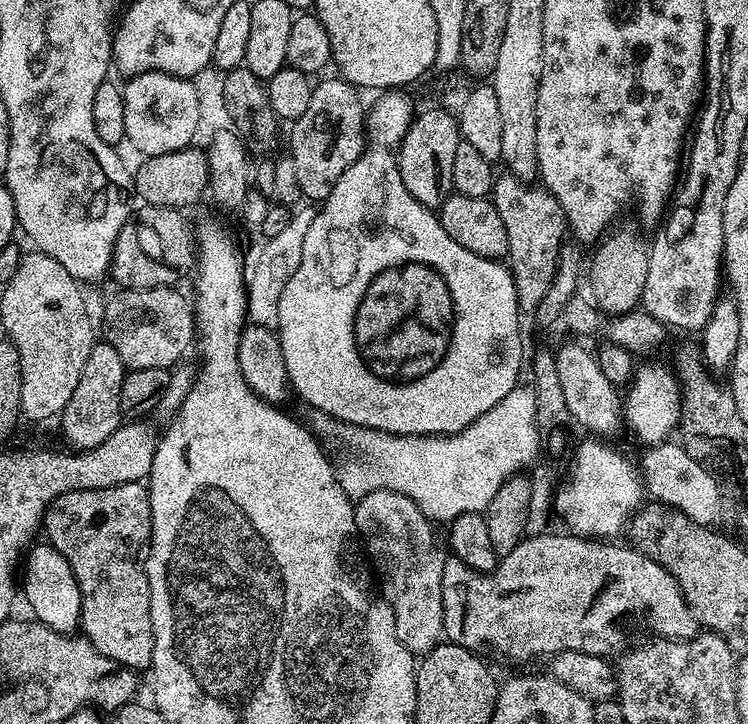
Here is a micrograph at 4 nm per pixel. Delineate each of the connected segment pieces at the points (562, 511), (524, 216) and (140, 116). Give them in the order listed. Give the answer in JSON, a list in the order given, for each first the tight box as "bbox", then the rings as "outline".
[{"bbox":[554,439,646,542],"outline":[[[584,439],[588,440],[581,442],[572,460],[572,480],[565,484],[563,481],[555,489],[554,512],[564,519],[563,527],[571,535],[608,542],[629,527],[632,517],[645,503],[646,489],[639,467],[618,452],[612,442]]]},{"bbox":[490,174,566,314],"outline":[[[511,174],[503,175],[495,177],[490,199],[505,223],[508,265],[513,273],[519,308],[521,313],[532,314],[549,292],[559,264],[560,248],[566,243],[564,211],[547,188],[525,182]]]},{"bbox":[123,72,200,157],"outline":[[[140,72],[123,85],[124,105],[126,106],[126,140],[145,157],[161,156],[171,152],[181,152],[189,147],[196,136],[200,124],[200,92],[191,79],[172,76],[168,72]]]}]

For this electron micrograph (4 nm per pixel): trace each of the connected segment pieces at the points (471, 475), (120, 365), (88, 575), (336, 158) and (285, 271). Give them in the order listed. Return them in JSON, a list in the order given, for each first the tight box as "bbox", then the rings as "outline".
[{"bbox":[303,386,542,522],"outline":[[[517,386],[510,390],[510,394],[506,394],[506,398],[498,402],[498,406],[494,406],[494,410],[488,410],[486,414],[482,414],[482,418],[478,418],[461,432],[455,432],[453,436],[399,436],[366,426],[344,424],[317,408],[305,407],[303,411],[303,419],[313,433],[322,438],[329,436],[348,447],[348,457],[338,464],[340,485],[348,497],[355,502],[374,490],[394,490],[398,494],[409,496],[418,510],[422,510],[424,517],[433,522],[451,522],[458,514],[467,512],[483,513],[490,506],[494,494],[498,494],[502,482],[523,473],[524,467],[542,452],[542,439],[536,422],[535,394],[528,386]]]},{"bbox":[58,342,126,452],"outline":[[[103,342],[93,343],[90,358],[86,358],[86,366],[82,366],[82,374],[78,377],[78,386],[74,386],[70,402],[66,402],[58,417],[69,449],[85,452],[94,446],[102,446],[102,442],[106,442],[106,438],[120,428],[124,416],[120,399],[125,375],[126,369],[118,350]]]},{"bbox":[42,483,154,670],"outline":[[[143,483],[110,486],[102,490],[78,490],[62,494],[44,509],[42,532],[47,543],[70,562],[80,591],[79,631],[88,641],[114,663],[133,670],[151,669],[154,634],[150,622],[150,582],[148,555],[152,549],[152,515],[148,489]]]},{"bbox":[290,79,366,202],"outline":[[[335,79],[313,83],[306,111],[291,125],[290,155],[298,170],[300,195],[308,202],[325,200],[334,182],[358,162],[366,147],[366,104],[360,101],[361,93],[347,80]]]},{"bbox":[247,205,317,329],"outline":[[[305,205],[304,212],[295,211],[290,222],[281,233],[269,237],[260,250],[254,270],[250,272],[250,279],[247,283],[247,310],[249,323],[260,325],[263,328],[277,329],[278,322],[278,303],[285,289],[286,282],[294,276],[298,265],[302,260],[303,243],[306,240],[306,233],[310,230],[310,225],[314,222],[317,209],[313,205]]]}]

